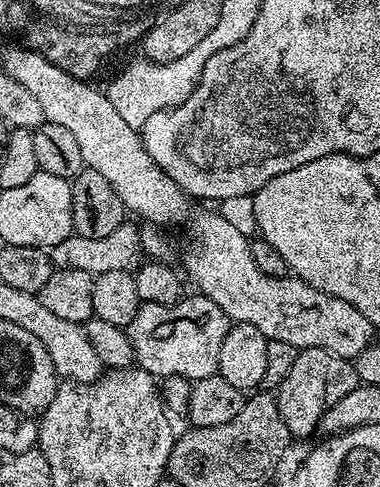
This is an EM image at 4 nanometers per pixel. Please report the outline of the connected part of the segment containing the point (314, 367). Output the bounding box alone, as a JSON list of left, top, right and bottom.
[276,349,360,438]

